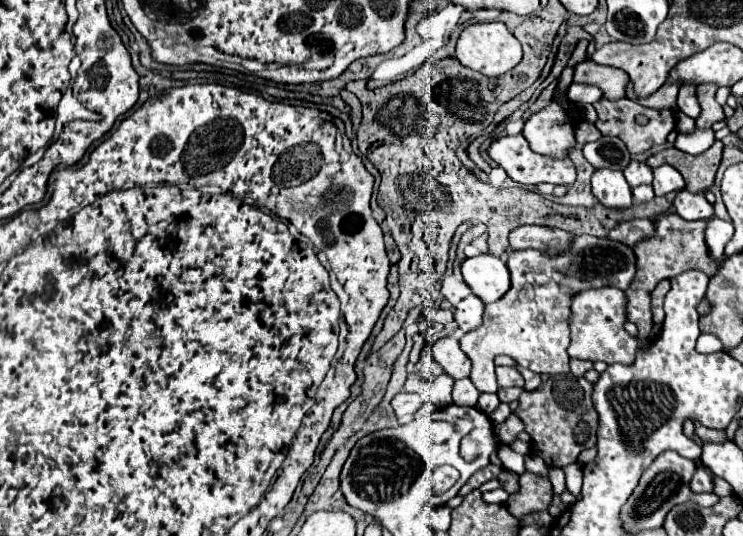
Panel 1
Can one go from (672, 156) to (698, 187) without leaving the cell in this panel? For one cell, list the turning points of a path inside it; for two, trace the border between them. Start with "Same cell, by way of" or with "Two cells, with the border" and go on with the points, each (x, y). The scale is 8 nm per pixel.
Same cell, by way of (687, 172)

